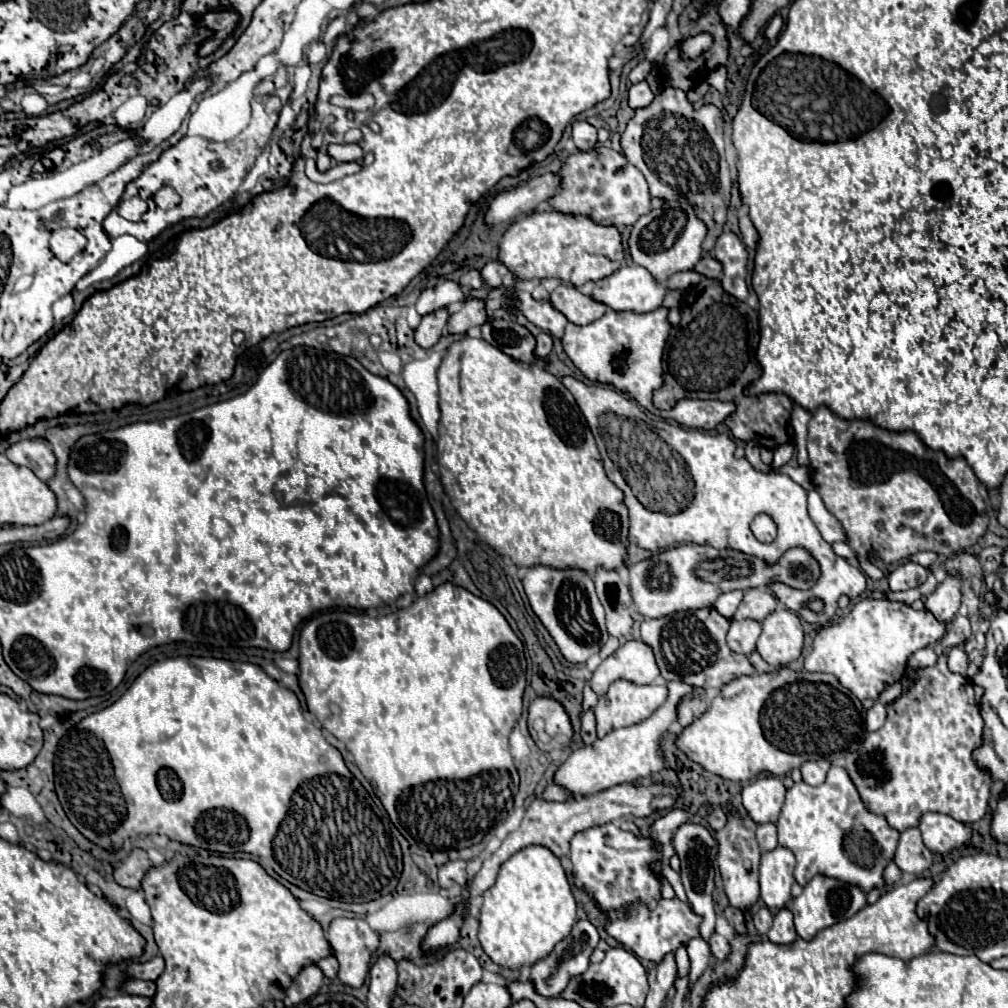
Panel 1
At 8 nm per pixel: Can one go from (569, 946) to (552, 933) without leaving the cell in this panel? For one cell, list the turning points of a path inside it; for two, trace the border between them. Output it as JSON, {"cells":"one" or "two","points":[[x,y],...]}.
{"cells":"two","points":[[527,969],[537,960],[545,959],[551,953],[551,950],[565,936],[571,933],[573,926],[578,920]]}

